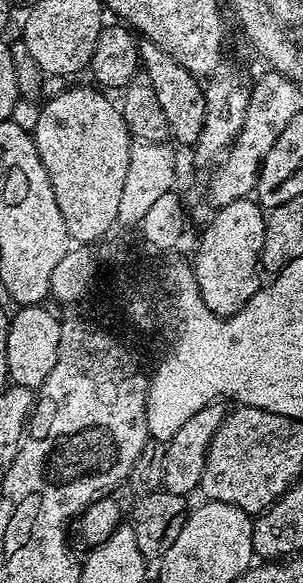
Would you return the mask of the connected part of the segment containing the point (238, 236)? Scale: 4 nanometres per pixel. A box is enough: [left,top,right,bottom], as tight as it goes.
[192,197,267,317]

